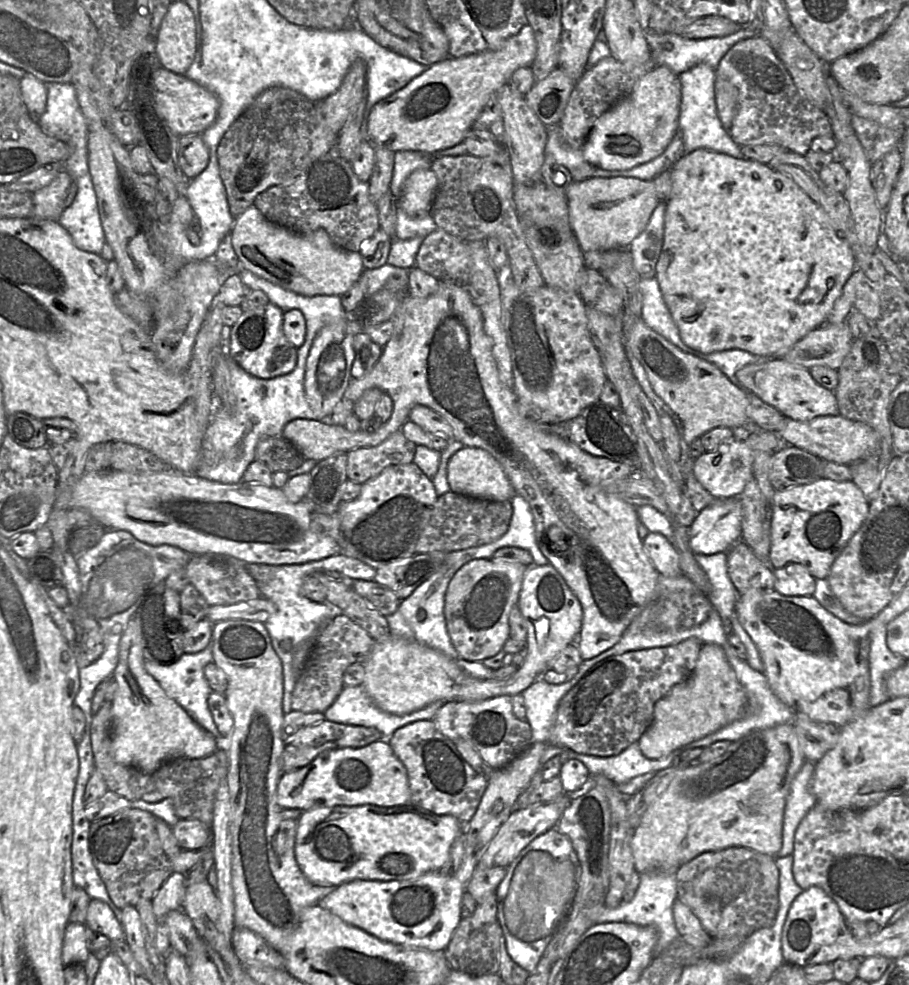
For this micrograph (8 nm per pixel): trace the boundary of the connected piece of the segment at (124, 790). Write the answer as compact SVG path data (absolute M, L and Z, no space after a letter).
M104 700L93 715L90 725L94 766L102 774L107 789L130 800L157 802L171 798L179 818L197 819L211 827L216 792L227 777L227 752L223 748L218 748L213 754L203 758L175 758L165 762L152 773L144 773L133 767L124 766L117 763L111 753L111 709L112 702Z

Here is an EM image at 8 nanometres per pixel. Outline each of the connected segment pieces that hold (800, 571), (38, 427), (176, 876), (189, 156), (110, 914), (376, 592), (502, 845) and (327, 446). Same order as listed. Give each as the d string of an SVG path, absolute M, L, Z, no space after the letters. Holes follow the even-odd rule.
M790 562L773 569L774 589L786 596L812 596L816 579L801 564Z
M19 412L7 417L7 433L17 444L29 449L48 445L46 426L40 419Z
M173 872L152 898L153 912L160 922L165 915L175 909L182 909L187 887L187 874Z
M187 134L179 137L177 160L181 171L189 179L195 178L209 162L209 150L201 134Z
M90 900L85 925L91 930L105 935L110 941L125 939L121 922L111 908L101 900Z
M355 580L349 582L351 588L384 617L398 610L400 600L392 591L376 583L374 580Z
M564 793L548 803L532 805L526 808L516 807L508 819L496 831L483 852L477 866L481 868L491 868L495 866L507 868L522 849L524 849L533 839L557 826L570 802L571 795Z
M440 283L439 289L428 297L408 295L402 300L393 317L392 336L384 346L379 361L364 377L351 379L344 393L345 398L354 402L370 388L387 393L393 402L388 421L383 422L375 432L351 432L345 426L301 418L288 422L282 437L300 451L304 460L320 461L337 452L347 453L356 448L379 445L401 430L415 405L424 405L440 413L451 425L454 439L464 447L481 448L490 453L502 466L515 495L522 496L529 504L539 550L561 574L583 609L576 646L583 660L594 658L618 643L633 620L653 601L658 601L660 574L643 548L638 533L637 508L606 490L609 483L627 477L632 469L624 463L593 456L568 438L547 433L523 419L519 414L518 396L499 379L492 341L484 331L481 311L473 303L466 285ZM551 547L559 551L556 553Z

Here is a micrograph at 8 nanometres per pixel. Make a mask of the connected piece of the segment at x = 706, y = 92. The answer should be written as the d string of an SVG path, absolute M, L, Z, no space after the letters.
M701 63L679 75L681 84L681 101L679 113L679 133L682 136L684 149L690 153L704 148L726 154L734 158L744 158L741 148L736 144L718 116L714 91L715 71L707 64Z

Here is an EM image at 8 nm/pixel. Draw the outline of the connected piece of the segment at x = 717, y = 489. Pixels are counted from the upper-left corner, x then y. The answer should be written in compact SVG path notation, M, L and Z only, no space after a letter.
M733 437L711 452L694 459L692 473L702 487L717 499L739 497L753 477L753 451L745 438Z

